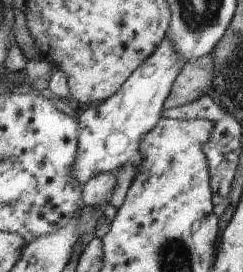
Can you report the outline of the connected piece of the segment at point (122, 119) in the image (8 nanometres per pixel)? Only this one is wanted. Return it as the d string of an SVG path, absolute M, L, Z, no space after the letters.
M167 35L155 53L142 63L117 94L99 105L90 106L78 117L81 134L73 171L75 182L84 185L101 171L115 173L126 161L139 159L141 139L161 120L166 100L186 64L173 39Z

